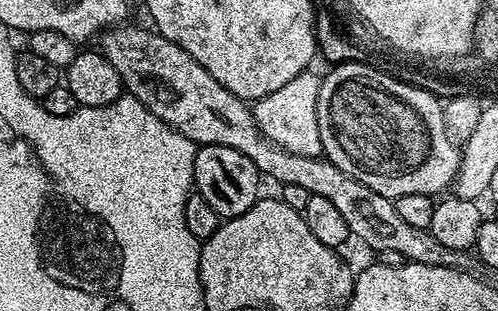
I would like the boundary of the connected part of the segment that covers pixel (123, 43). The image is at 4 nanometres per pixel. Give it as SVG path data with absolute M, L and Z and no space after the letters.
M132 22L109 28L99 33L98 51L106 58L106 62L110 62L110 66L114 66L114 70L118 70L118 78L123 82L127 95L138 98L138 102L142 102L150 114L162 118L162 122L198 146L230 146L246 154L246 158L254 162L259 172L265 177L273 176L277 185L303 186L312 196L328 199L342 213L349 233L355 239L357 236L366 247L373 248L373 253L402 254L405 261L426 266L469 267L468 252L450 250L442 246L442 242L438 242L429 229L410 226L399 216L393 201L370 190L370 186L350 178L350 174L338 170L338 166L334 166L323 155L289 154L276 144L271 144L260 133L251 107L245 101L230 94L230 90L218 82L218 78L202 70L202 66L198 66L198 62L194 62L194 58L190 58L182 46L148 28L135 28Z

